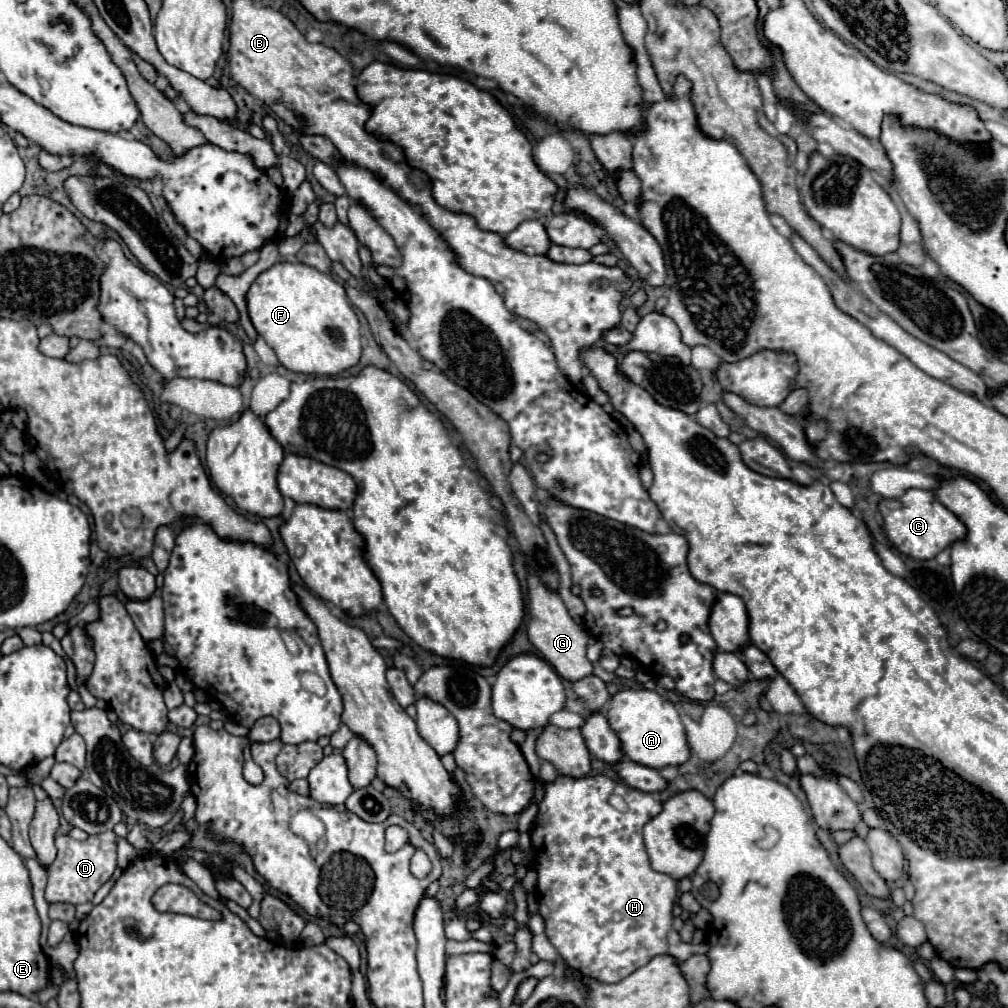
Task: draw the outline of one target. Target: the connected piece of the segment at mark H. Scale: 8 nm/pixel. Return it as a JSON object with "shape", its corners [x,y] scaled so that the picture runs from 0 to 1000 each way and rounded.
{"shape":[[[554,769],[552,775],[544,777],[540,775],[540,791],[534,797],[534,809],[530,814],[530,822],[526,824],[528,830],[528,846],[530,846],[530,854],[532,854],[532,866],[534,866],[534,880],[532,886],[536,886],[536,894],[534,894],[534,904],[542,914],[542,928],[546,932],[546,936],[552,939],[554,947],[562,953],[562,957],[575,961],[581,969],[585,967],[587,971],[593,971],[597,975],[613,975],[615,971],[623,969],[627,963],[635,961],[637,957],[641,957],[645,951],[653,949],[653,947],[667,947],[673,951],[673,955],[679,955],[687,945],[700,945],[702,938],[687,938],[687,936],[677,936],[675,928],[667,922],[667,900],[673,888],[673,874],[667,872],[665,868],[653,866],[645,860],[645,852],[639,840],[639,832],[637,832],[637,820],[651,811],[657,805],[657,797],[651,795],[649,791],[645,791],[645,787],[627,783],[615,775],[603,773],[599,769],[591,769],[591,771],[562,771],[562,769]]]}

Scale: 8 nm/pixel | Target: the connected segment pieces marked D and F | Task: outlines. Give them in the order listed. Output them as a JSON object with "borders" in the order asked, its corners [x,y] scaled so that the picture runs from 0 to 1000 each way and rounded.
{"borders":[[[[113,824],[89,828],[85,834],[75,834],[67,828],[58,828],[56,830],[58,850],[48,862],[46,894],[48,896],[71,896],[71,898],[91,894],[93,886],[111,870],[111,866],[117,858],[115,834],[117,834],[117,830],[113,828]]],[[[286,259],[272,261],[268,267],[260,269],[248,283],[244,291],[244,303],[256,332],[272,346],[276,358],[288,368],[304,372],[335,372],[351,364],[357,356],[357,320],[351,307],[345,301],[343,289],[327,273],[321,273],[312,265]]]]}

